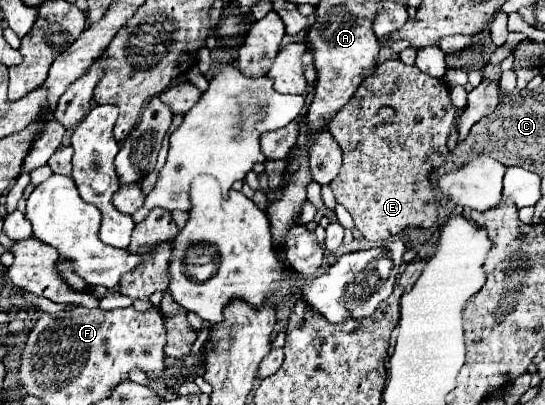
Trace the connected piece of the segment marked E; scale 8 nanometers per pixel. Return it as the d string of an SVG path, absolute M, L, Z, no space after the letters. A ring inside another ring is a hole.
M395 59L381 63L375 75L367 77L357 87L349 103L341 107L341 111L331 119L327 131L343 149L343 165L329 187L337 203L341 203L351 213L355 227L361 231L365 239L383 241L399 235L407 227L431 229L437 225L437 203L429 175L447 159L447 139L455 123L455 117L457 107L451 103L449 87L443 79L429 77L417 67L409 67ZM381 107L391 107L395 111L391 121L379 119Z

